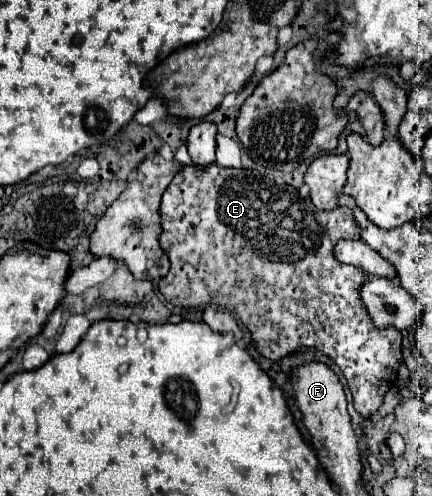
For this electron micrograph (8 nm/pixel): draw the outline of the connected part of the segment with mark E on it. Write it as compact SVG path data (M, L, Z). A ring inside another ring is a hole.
M211 164L203 170L199 170L199 166L185 166L179 174L175 174L173 182L169 184L169 188L163 192L163 198L161 198L161 228L163 228L163 234L161 234L161 248L167 252L169 260L171 260L171 268L167 272L167 276L161 278L159 282L159 290L161 294L175 306L183 306L183 308L205 308L205 306L219 306L219 308L227 308L231 310L231 314L241 320L241 324L249 330L251 334L251 342L253 346L257 348L259 354L263 354L265 358L271 358L271 360L279 360L287 354L291 354L293 350L297 350L301 344L303 346L309 346L309 348L317 348L321 350L323 354L331 356L337 366L343 370L347 382L349 382L349 388L351 388L351 394L353 394L353 404L355 404L355 410L363 416L371 416L383 402L383 396L385 392L395 384L397 380L397 370L399 370L399 364L401 364L401 332L395 330L395 328L385 328L385 330L377 330L371 322L371 318L367 316L367 310L363 306L363 302L359 300L359 288L361 288L361 282L365 280L367 275L363 270L355 268L355 266L349 266L349 264L341 264L339 260L333 258L333 248L337 244L339 238L359 238L359 228L355 224L355 218L351 214L349 208L335 208L335 210L319 210L309 198L303 198L299 196L299 192L291 186L279 186L275 182L265 182L265 180L259 180L255 178L251 172L247 170L233 170L233 168L223 168L219 164Z

